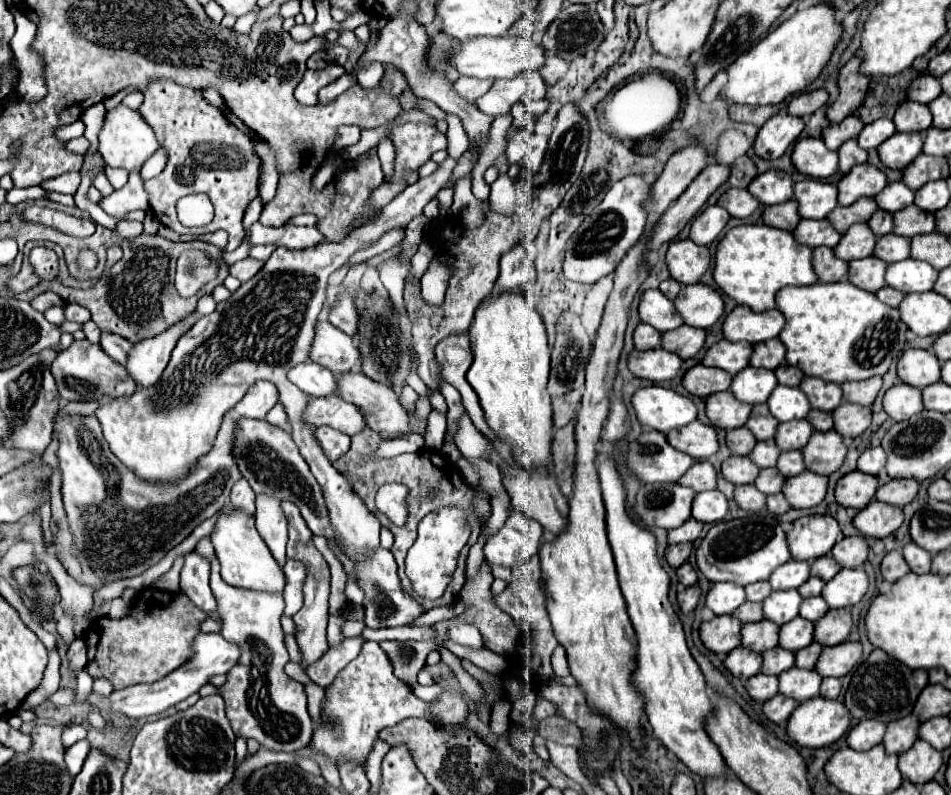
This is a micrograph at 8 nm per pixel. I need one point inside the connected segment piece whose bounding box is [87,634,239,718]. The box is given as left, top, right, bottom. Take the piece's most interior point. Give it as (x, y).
(213, 654)

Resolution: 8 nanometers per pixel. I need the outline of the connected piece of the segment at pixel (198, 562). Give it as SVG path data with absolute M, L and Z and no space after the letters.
M195 552L185 556L181 570L181 592L211 618L221 620L217 612L217 600L209 588L209 562L203 562Z

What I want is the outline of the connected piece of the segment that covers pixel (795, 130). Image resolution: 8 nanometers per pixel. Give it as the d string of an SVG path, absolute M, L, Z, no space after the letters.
M777 114L777 116L769 118L761 126L761 130L753 142L755 154L763 160L781 158L787 152L787 148L799 138L803 126L805 126L803 120L789 116L789 114L783 114L783 116Z

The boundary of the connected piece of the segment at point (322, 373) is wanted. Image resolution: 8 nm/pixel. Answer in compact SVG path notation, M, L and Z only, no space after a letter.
M303 362L289 370L289 380L301 388L305 394L311 396L331 396L335 392L335 376L331 370L315 364L315 362Z

